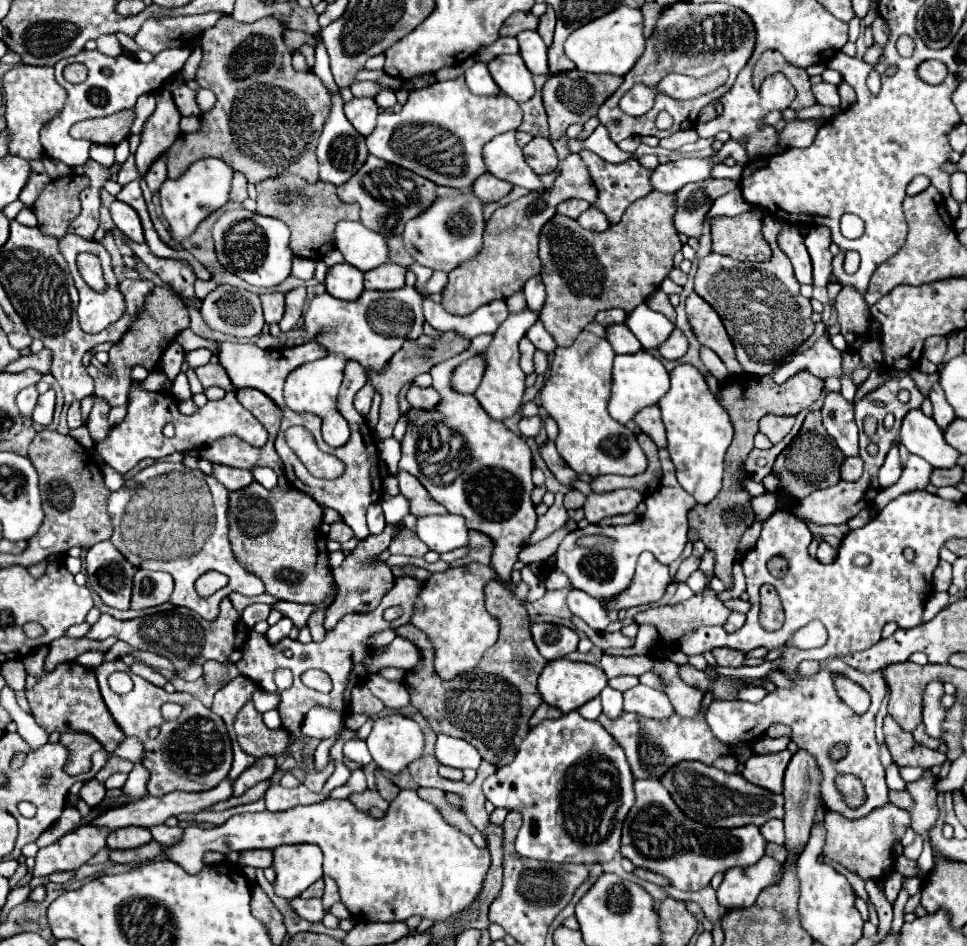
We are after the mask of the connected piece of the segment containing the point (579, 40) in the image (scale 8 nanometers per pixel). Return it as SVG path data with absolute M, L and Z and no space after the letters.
M618 6L616 10L604 14L602 18L596 18L590 24L584 24L584 28L578 28L576 32L572 32L564 44L564 52L582 72L624 76L642 56L644 42L646 40L642 36L640 8Z

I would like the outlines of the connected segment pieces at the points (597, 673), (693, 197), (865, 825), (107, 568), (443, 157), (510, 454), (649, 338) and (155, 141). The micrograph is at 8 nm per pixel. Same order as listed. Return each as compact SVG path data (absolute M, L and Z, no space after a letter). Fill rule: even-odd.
M556 658L556 660L548 662L546 668L542 670L540 680L538 680L538 690L546 704L550 704L566 714L566 712L578 710L582 704L596 698L604 690L606 684L608 684L608 678L600 666L586 664L586 662L572 662L568 658Z
M706 178L692 182L678 190L678 212L676 212L676 230L686 236L700 236L702 222L712 202L738 188L736 180L714 180Z
M888 804L888 808L878 808L876 812L870 812L866 818L860 820L844 820L844 816L826 812L824 854L830 860L840 862L848 870L856 872L862 880L884 880L890 874L896 858L892 856L892 840L900 840L908 826L910 826L908 812L894 804Z
M110 540L98 542L86 554L88 586L94 590L104 604L118 610L130 608L130 588L136 568L120 556Z
M458 76L454 80L434 82L426 88L412 90L408 102L396 114L380 112L376 128L372 130L372 134L366 136L366 146L370 154L380 156L406 170L412 170L414 174L420 174L438 186L450 186L462 190L462 188L470 188L474 180L486 172L486 164L482 160L484 144L492 140L496 134L516 130L520 122L522 122L522 110L518 102L514 102L506 94L476 96L468 90L464 76Z
M481 334L476 336L470 344L468 350L462 354L440 362L432 366L432 388L442 396L442 402L428 412L428 424L446 424L454 432L458 432L464 438L466 450L470 460L468 462L456 462L454 472L438 472L440 468L450 468L450 464L432 464L432 472L424 468L424 464L418 462L418 434L406 434L402 440L402 460L400 460L400 470L410 472L416 476L424 488L430 492L430 496L446 506L450 514L460 514L466 518L466 526L470 530L478 530L486 534L494 542L492 550L492 560L490 566L500 574L508 576L512 572L514 562L518 560L520 550L528 544L532 532L536 530L536 512L534 504L530 500L530 492L534 488L532 484L532 454L524 438L516 436L510 432L502 422L492 420L484 408L478 404L474 396L460 396L454 394L448 380L452 376L452 370L462 364L464 360L476 356L482 352L493 340L493 334ZM456 474L456 478L452 478Z
M640 304L638 308L634 308L626 316L624 324L638 338L644 350L658 348L674 330L674 324L664 314L650 310L646 304Z
M160 90L154 96L156 110L146 120L142 130L142 142L136 150L136 166L142 176L162 154L168 152L168 148L180 134L179 123L182 114L174 104L172 94L168 90Z

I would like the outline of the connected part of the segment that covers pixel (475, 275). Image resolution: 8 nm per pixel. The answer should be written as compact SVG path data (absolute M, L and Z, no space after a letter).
M570 154L560 164L558 178L550 190L530 192L498 208L486 222L482 250L448 274L448 284L442 290L442 306L450 314L466 316L492 300L508 300L512 294L522 292L524 282L540 272L538 240L542 226L556 214L556 206L564 200L582 198L592 204L596 200L596 188L590 180L592 178L588 176L588 170L584 168L584 162L578 158L578 154Z

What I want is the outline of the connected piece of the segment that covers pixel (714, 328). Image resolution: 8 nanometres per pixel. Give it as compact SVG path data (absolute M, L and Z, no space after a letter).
M694 292L686 298L686 318L698 342L714 350L726 364L730 374L740 374L740 362L736 360L732 340L728 338L720 316L716 316L716 310L706 300L700 300L700 296L696 296Z

